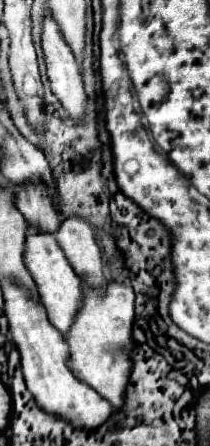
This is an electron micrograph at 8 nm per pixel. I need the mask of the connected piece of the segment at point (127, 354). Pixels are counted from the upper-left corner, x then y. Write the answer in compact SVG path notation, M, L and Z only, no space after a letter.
M107 277L109 283L103 291L89 289L83 285L85 303L79 309L71 331L65 341L69 343L71 353L71 369L75 375L91 385L101 397L105 397L115 411L123 409L125 389L131 377L131 349L133 349L133 321L135 321L135 293L131 285L117 283Z

